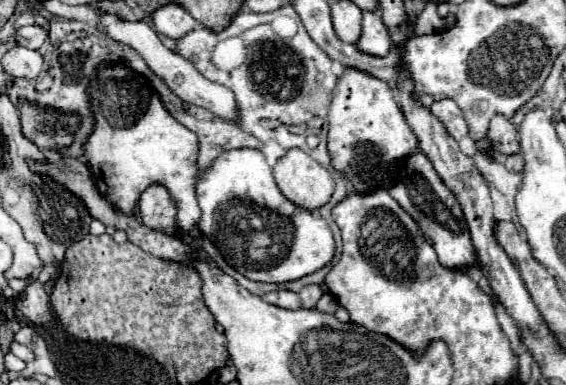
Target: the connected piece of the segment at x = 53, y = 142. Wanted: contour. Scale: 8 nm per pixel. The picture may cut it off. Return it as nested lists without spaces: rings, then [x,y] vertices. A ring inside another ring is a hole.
[[[25,98],[17,100],[19,118],[25,138],[41,150],[61,156],[61,148],[73,144],[73,132],[81,126],[79,114],[63,114],[59,110],[35,106]]]

